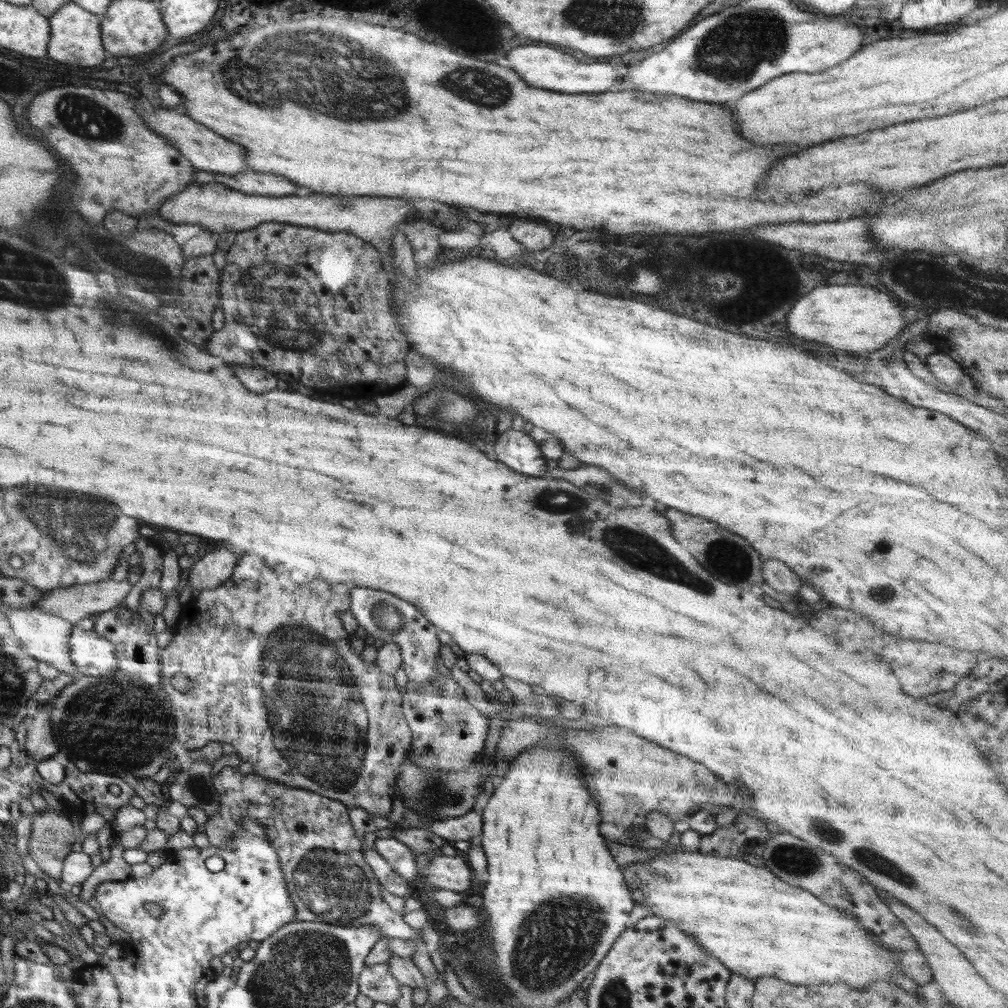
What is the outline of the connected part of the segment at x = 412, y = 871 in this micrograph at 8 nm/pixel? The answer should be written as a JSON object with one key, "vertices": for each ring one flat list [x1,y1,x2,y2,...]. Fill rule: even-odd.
{"vertices":[[392,837,376,839,373,849,384,858,395,873,407,882,416,880,418,876,417,859,415,852,403,842]]}

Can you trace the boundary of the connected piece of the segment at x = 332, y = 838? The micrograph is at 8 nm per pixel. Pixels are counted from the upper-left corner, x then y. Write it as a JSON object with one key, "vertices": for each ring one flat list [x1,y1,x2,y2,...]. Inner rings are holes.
{"vertices":[[224,767,219,773,212,775,213,785,219,794,220,808,203,824,209,843,220,848,231,847,231,838,243,818,258,821,267,830,267,839,276,848,282,864,288,892,291,894,292,904,295,904,294,922,320,922,356,928,374,926,380,936,388,939,412,941,416,937,417,930,410,928,404,922,403,915,391,910,384,902,379,880,364,858,364,842,356,837,354,827,350,823,349,807,328,796,302,788,292,788,291,785,256,773,245,775,235,767]]}

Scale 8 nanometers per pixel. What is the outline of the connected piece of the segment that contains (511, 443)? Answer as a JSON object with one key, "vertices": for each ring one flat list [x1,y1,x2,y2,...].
{"vertices":[[506,430,494,444,494,454,500,462,526,476,542,476,547,464,538,450,538,444,520,430]]}

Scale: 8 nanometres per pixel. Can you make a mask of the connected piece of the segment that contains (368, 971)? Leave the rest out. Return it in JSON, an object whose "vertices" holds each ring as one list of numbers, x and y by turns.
{"vertices":[[389,964,365,967,358,978,359,992,375,1002,393,1005,400,998,401,984,392,976]]}

